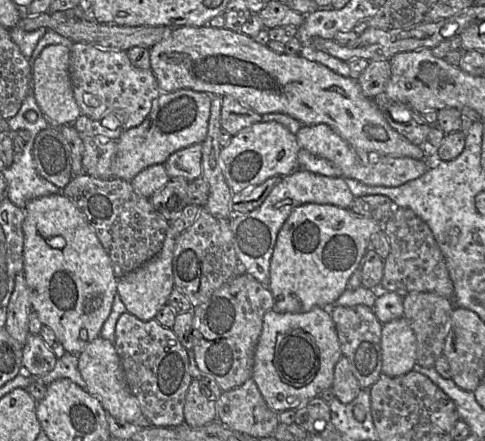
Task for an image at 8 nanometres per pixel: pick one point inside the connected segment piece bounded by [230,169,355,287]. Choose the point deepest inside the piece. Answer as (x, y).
(254, 234)

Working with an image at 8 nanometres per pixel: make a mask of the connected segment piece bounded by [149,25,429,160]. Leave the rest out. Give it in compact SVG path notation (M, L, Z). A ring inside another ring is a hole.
M209 25L172 28L167 37L152 46L149 52L151 70L161 92L191 89L206 92L211 96L231 96L260 115L284 113L295 118L302 125L326 124L357 154L367 153L368 155L370 152L376 152L381 156L394 158L428 159L429 148L414 145L395 131L377 104L363 94L357 79L343 77L325 65L310 61L300 54L277 53L241 32L234 32L225 27L214 28Z

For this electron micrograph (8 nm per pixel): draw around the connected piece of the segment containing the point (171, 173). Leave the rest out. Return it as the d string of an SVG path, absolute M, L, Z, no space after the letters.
M193 144L172 153L164 163L167 175L172 178L184 178L188 182L202 176L202 144Z

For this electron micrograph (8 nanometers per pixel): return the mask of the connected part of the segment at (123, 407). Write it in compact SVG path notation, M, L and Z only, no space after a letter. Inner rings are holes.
M99 336L78 354L78 369L86 382L87 392L96 397L105 411L116 419L129 423L143 416L136 397L130 391L124 377L121 360L114 343Z

